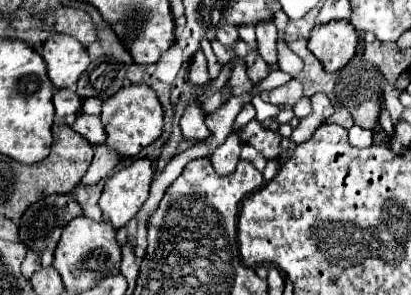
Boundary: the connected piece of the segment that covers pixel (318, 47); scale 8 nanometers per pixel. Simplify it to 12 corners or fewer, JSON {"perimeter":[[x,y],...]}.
{"perimeter":[[349,20],[311,30],[309,50],[327,72],[341,70],[357,50]]}

